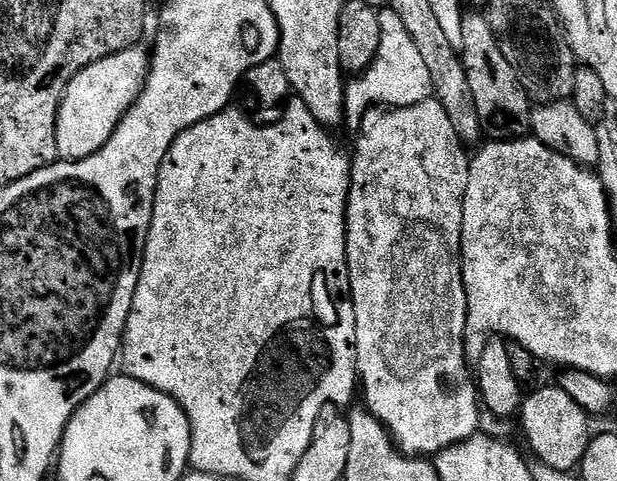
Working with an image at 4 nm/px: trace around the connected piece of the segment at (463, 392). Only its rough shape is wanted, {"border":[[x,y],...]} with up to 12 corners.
{"border":[[435,99],[351,154],[363,404],[421,459],[477,436],[470,153]]}

